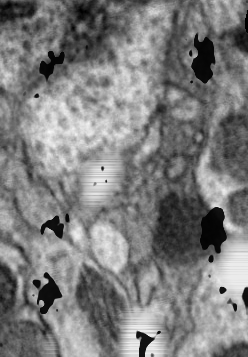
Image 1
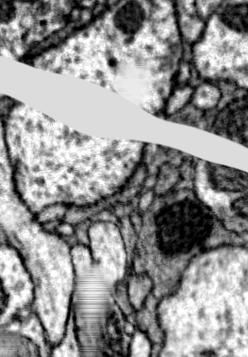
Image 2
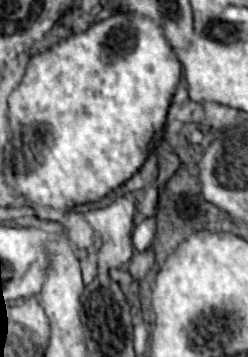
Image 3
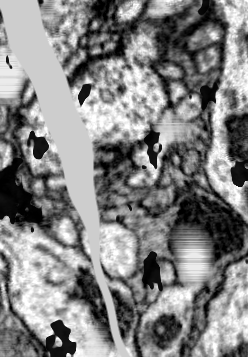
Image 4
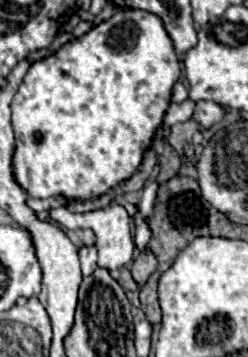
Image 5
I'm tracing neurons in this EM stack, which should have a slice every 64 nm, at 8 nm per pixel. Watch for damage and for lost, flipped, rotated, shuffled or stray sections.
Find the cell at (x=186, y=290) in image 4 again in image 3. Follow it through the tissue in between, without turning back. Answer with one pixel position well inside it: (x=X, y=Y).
(x=140, y=332)

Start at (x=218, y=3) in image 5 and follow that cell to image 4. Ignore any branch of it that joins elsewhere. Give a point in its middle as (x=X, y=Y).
(x=210, y=31)

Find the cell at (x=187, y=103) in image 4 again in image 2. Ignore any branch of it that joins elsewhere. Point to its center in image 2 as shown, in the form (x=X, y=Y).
(x=206, y=96)

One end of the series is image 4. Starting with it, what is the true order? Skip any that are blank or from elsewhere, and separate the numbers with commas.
4, 1, 2, 5, 3

